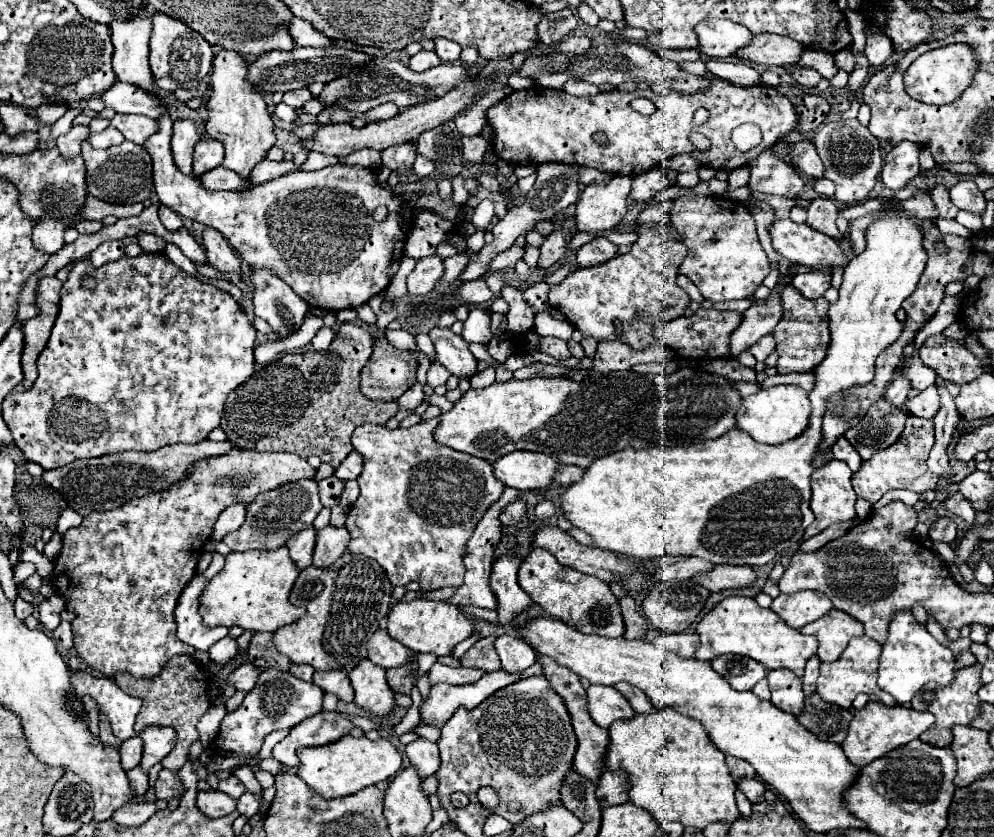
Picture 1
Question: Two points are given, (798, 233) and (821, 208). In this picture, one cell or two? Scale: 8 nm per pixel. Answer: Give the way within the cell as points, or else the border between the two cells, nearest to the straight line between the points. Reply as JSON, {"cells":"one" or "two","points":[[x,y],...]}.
{"cells":"two","points":[[806,223],[808,224],[808,226],[815,228],[818,232],[824,233],[825,235],[834,238],[834,240],[839,241]]}

